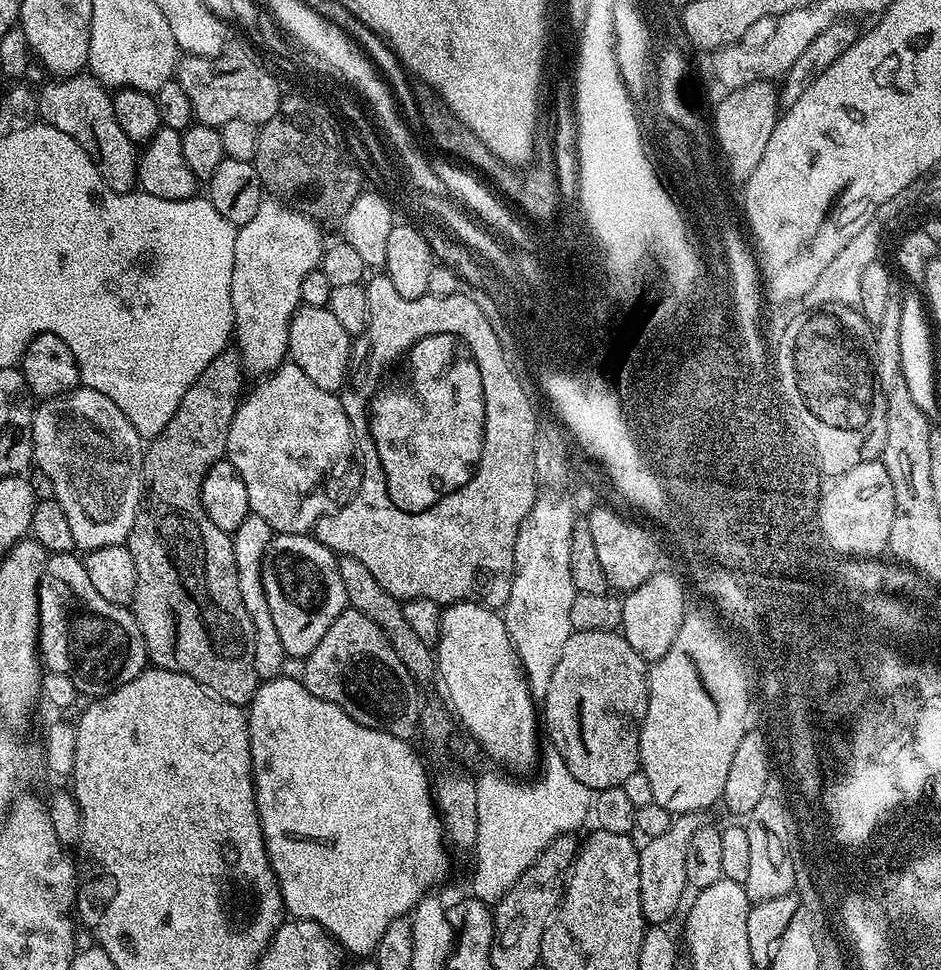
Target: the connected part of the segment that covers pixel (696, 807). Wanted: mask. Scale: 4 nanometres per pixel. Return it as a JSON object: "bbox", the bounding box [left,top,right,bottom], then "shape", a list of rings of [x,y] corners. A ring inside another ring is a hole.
{"bbox":[640,615,749,814],"shape":[[[685,615],[670,650],[648,669],[648,705],[640,734],[645,745],[652,744],[652,756],[648,750],[641,751],[640,768],[646,774],[646,782],[652,784],[652,803],[673,814],[703,813],[715,800],[717,803],[723,797],[726,774],[730,774],[738,746],[744,743],[744,733],[749,728],[748,676],[740,665],[739,654],[706,617]]]}

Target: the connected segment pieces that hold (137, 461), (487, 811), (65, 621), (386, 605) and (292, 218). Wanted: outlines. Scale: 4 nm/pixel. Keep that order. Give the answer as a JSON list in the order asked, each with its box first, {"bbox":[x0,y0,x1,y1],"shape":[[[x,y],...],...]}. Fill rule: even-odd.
[{"bbox":[32,387,146,550],"shape":[[[78,387],[65,396],[55,396],[35,405],[32,414],[32,459],[53,479],[54,496],[70,522],[72,543],[77,549],[91,550],[125,543],[134,526],[142,499],[142,473],[146,444],[134,426],[106,398],[93,388]]]},{"bbox":[471,750,594,905],"shape":[[[548,750],[545,756],[543,753],[542,768],[543,764],[544,773],[529,784],[499,771],[476,780],[477,813],[481,820],[474,847],[476,873],[472,876],[471,895],[486,905],[495,905],[502,899],[506,890],[518,882],[521,874],[556,837],[571,833],[576,816],[580,820],[589,819],[594,803],[593,789],[574,779],[564,759],[554,750]]]},{"bbox":[38,552,149,698],"shape":[[[57,552],[49,555],[46,570],[40,579],[38,590],[40,599],[40,659],[43,667],[49,672],[66,674],[74,682],[77,693],[88,695],[88,698],[105,696],[107,692],[118,690],[118,686],[126,686],[139,672],[144,671],[149,663],[146,642],[142,638],[142,630],[132,617],[127,607],[106,602],[94,585],[90,582],[90,574],[86,574],[83,559],[72,552]]]},{"bbox":[339,556,438,682],"shape":[[[340,556],[339,561],[342,586],[346,586],[348,607],[366,614],[366,618],[370,618],[370,622],[374,622],[382,629],[390,646],[394,646],[394,654],[398,654],[398,658],[402,658],[402,666],[406,666],[406,670],[410,670],[414,679],[418,682],[435,681],[438,673],[433,649],[426,642],[422,642],[418,638],[418,634],[414,634],[414,630],[406,623],[403,603],[395,596],[391,596],[382,586],[382,582],[378,582],[378,578],[374,578],[374,574],[370,574],[370,570],[366,570],[366,566],[362,566],[362,562],[358,562],[358,558]]]},{"bbox":[230,199,322,378],"shape":[[[265,199],[258,206],[258,214],[250,222],[239,225],[234,242],[234,270],[230,298],[232,299],[232,319],[234,321],[234,342],[240,349],[244,371],[249,377],[263,378],[285,363],[288,356],[288,331],[292,315],[301,307],[302,278],[310,270],[320,267],[322,243],[321,225],[308,216],[303,216],[295,208],[284,207],[278,201]]]}]

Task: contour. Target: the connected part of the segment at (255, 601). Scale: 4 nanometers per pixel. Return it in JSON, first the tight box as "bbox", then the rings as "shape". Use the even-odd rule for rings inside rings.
{"bbox":[231,514,286,682],"shape":[[[250,514],[238,526],[236,532],[231,533],[234,546],[234,562],[238,566],[238,590],[242,590],[242,602],[246,605],[246,614],[254,622],[254,670],[258,670],[258,678],[263,682],[275,680],[285,671],[286,657],[278,629],[274,626],[274,617],[270,615],[270,606],[266,602],[266,590],[262,586],[262,558],[272,541],[273,531],[266,522],[266,518],[258,518]]]}

